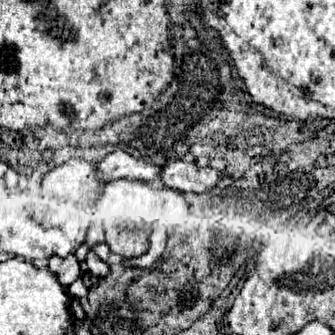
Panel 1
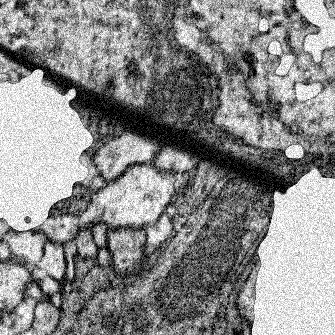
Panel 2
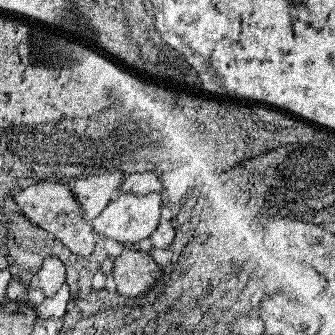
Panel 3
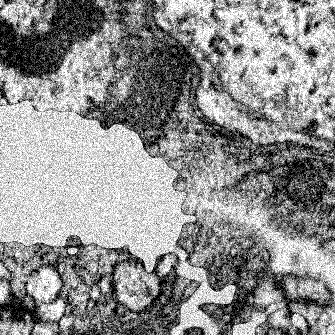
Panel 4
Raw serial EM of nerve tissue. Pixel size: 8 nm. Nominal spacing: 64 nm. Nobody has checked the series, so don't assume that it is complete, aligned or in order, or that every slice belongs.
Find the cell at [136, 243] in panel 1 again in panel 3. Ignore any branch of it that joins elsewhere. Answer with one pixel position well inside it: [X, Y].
[136, 273]

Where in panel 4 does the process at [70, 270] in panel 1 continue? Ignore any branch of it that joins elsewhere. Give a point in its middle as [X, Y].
[43, 287]

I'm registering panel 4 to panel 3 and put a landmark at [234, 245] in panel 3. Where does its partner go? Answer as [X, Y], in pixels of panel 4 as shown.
[229, 254]

